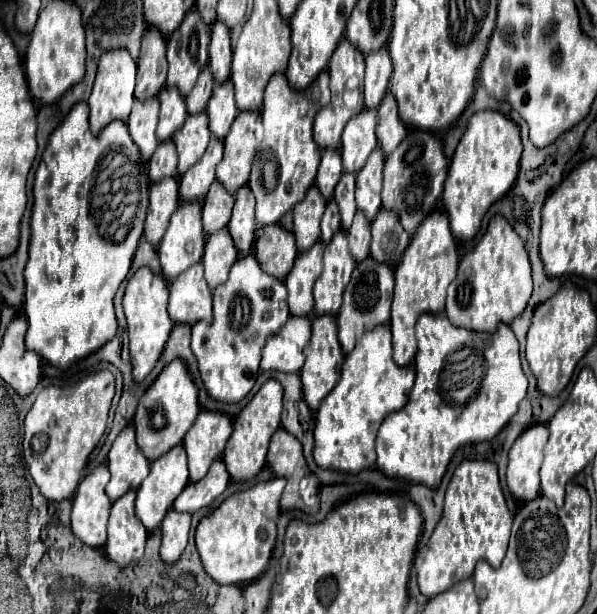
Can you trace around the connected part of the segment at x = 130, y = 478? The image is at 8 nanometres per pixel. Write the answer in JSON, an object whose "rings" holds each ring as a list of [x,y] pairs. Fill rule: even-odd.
{"rings":[[[132,425],[124,427],[124,431],[120,431],[116,441],[112,443],[112,449],[108,453],[108,467],[112,479],[106,485],[106,493],[112,501],[120,499],[130,489],[138,489],[140,483],[146,479],[150,463],[136,445]]]}

